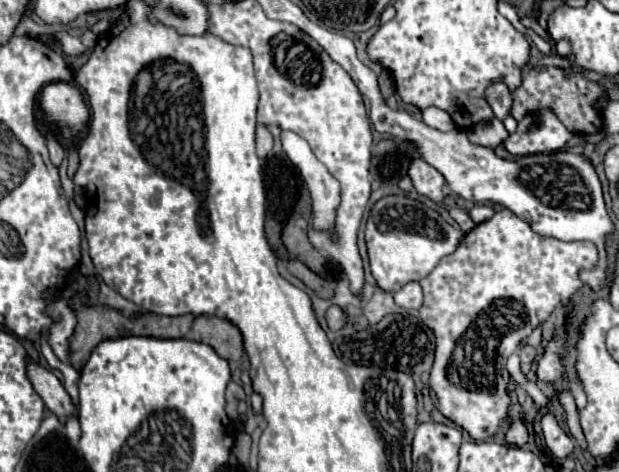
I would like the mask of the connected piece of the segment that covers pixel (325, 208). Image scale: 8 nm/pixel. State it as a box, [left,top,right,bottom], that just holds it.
[280,130,340,230]

